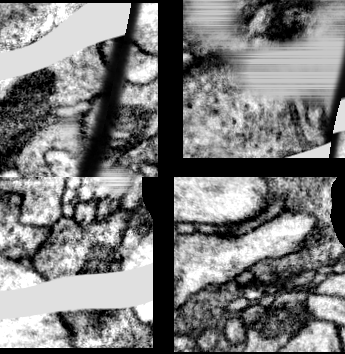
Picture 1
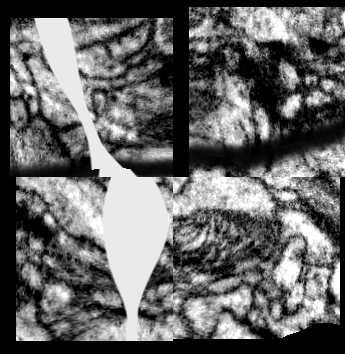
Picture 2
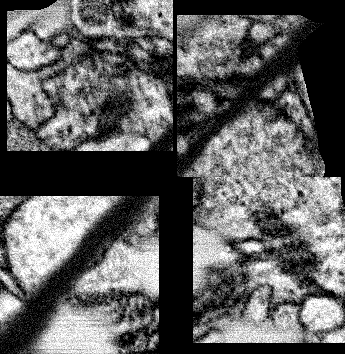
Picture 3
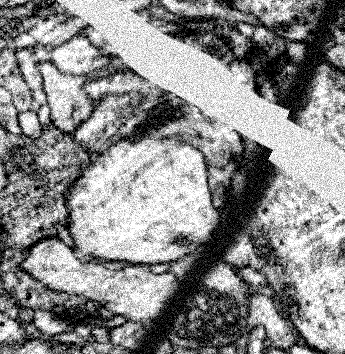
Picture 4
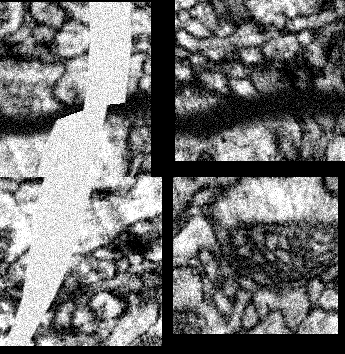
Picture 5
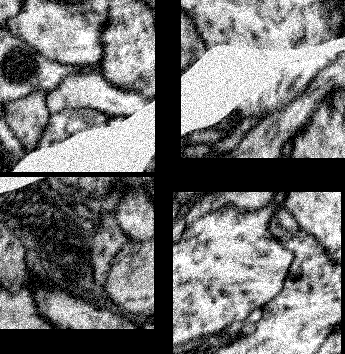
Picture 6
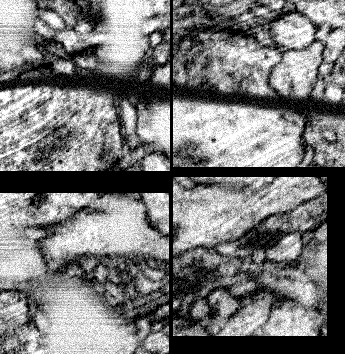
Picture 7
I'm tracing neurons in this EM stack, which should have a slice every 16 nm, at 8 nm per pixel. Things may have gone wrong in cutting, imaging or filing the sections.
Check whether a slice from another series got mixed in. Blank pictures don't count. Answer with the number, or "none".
6

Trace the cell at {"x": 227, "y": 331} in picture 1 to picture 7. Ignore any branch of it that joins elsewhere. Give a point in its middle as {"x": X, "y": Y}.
{"x": 223, "y": 306}

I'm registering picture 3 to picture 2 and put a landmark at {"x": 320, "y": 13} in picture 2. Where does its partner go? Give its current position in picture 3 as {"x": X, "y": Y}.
{"x": 236, "y": 47}

